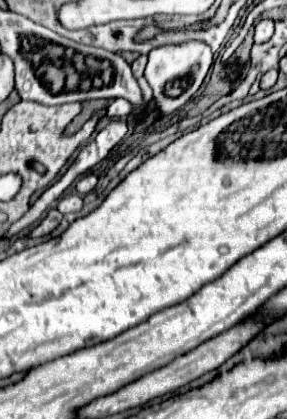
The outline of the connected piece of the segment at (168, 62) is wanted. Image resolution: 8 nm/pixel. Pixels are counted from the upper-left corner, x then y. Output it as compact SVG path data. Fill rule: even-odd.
M186 41L186 43L178 43L178 45L162 45L162 47L156 47L148 53L148 65L146 65L146 73L144 77L148 79L152 91L154 91L154 103L160 111L160 115L168 117L174 113L174 109L180 109L196 91L198 87L202 85L210 65L214 61L214 53L210 49L210 45L204 45L204 41ZM178 79L186 79L186 89L178 95L178 97L168 97L166 95L166 85L178 81Z

